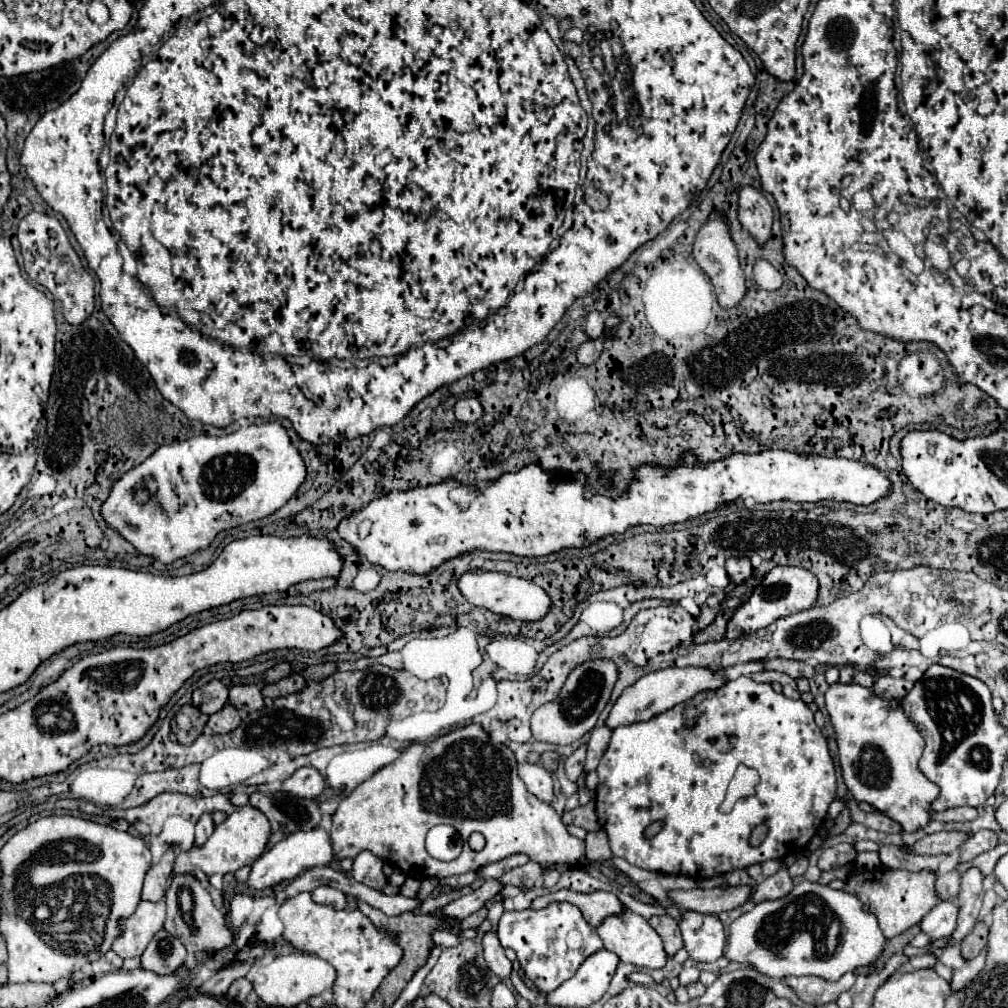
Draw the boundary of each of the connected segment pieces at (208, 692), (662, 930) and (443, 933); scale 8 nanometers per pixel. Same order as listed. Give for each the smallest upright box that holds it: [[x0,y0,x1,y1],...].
[[193,680,229,714],[649,914,683,956],[433,928,461,948]]

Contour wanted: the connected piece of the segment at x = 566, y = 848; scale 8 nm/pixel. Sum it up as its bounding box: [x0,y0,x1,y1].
[331,724,585,880]

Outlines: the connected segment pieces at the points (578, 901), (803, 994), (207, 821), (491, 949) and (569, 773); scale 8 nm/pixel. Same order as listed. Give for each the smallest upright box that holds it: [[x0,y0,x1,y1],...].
[[531,890,625,928],[787,973,856,1006],[195,814,213,846],[483,932,511,978],[565,746,587,782]]

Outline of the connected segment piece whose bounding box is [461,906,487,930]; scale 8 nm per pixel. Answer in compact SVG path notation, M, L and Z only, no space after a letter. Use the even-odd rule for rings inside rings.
M483 906L481 910L473 912L469 918L465 918L465 920L461 922L461 930L467 930L467 928L477 928L477 926L479 926L485 918L487 918L487 908Z

